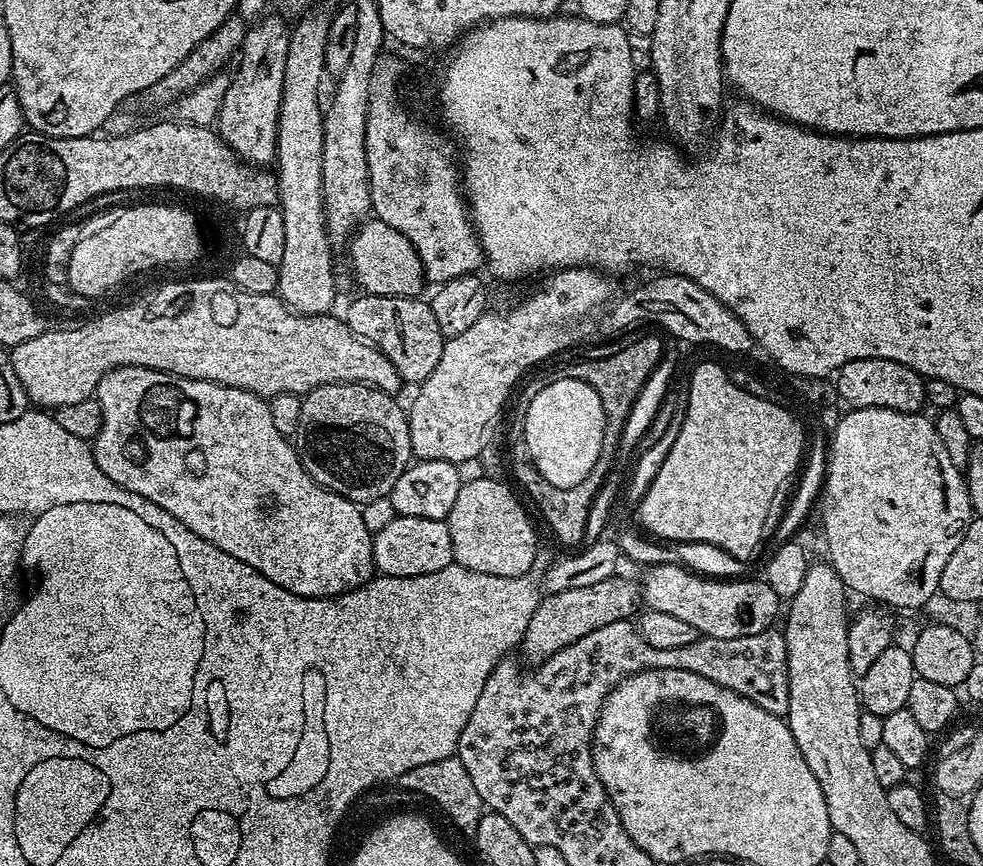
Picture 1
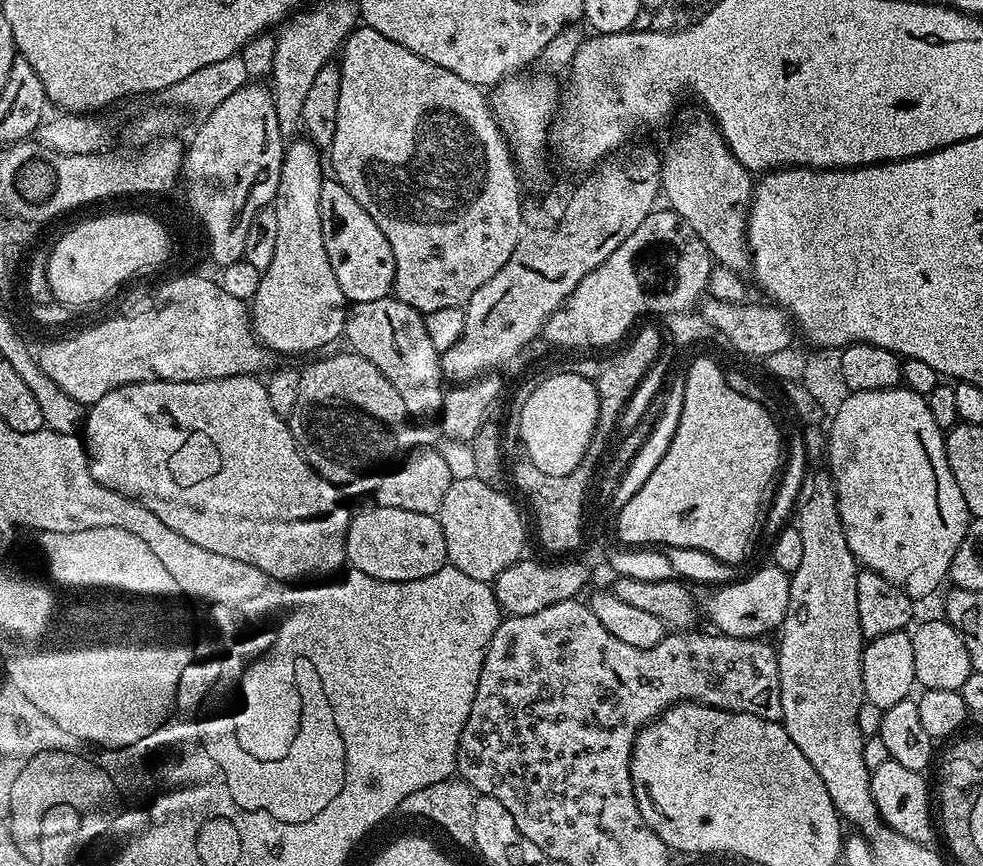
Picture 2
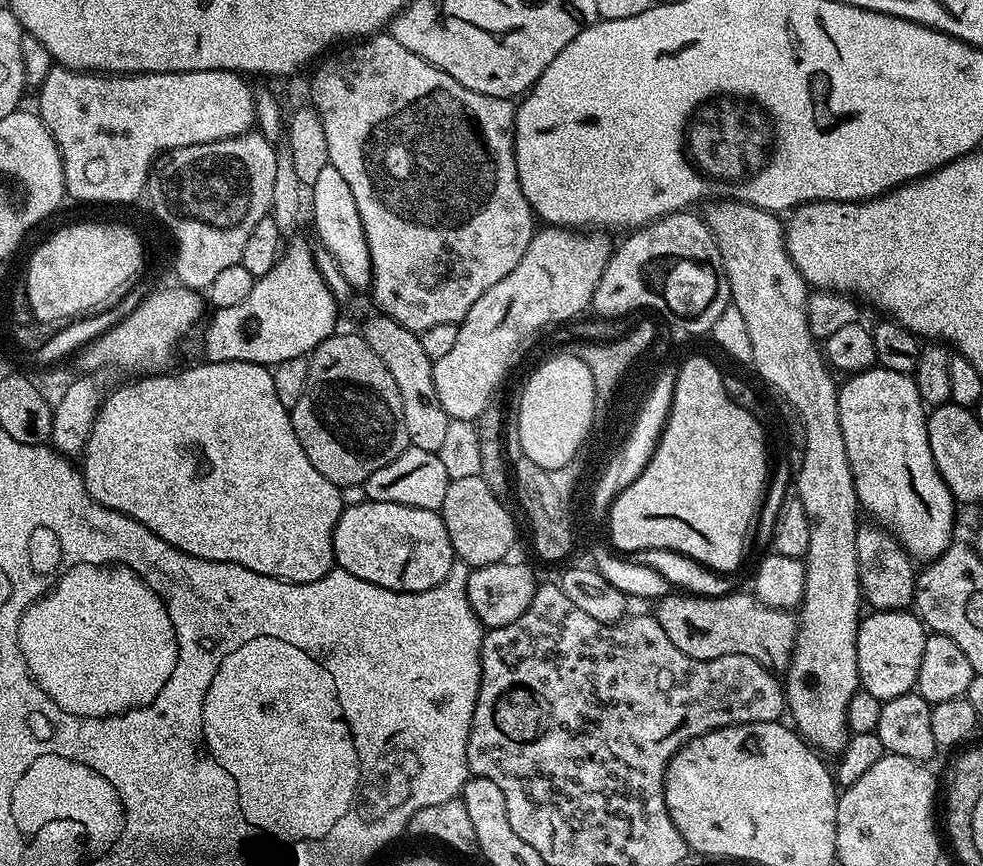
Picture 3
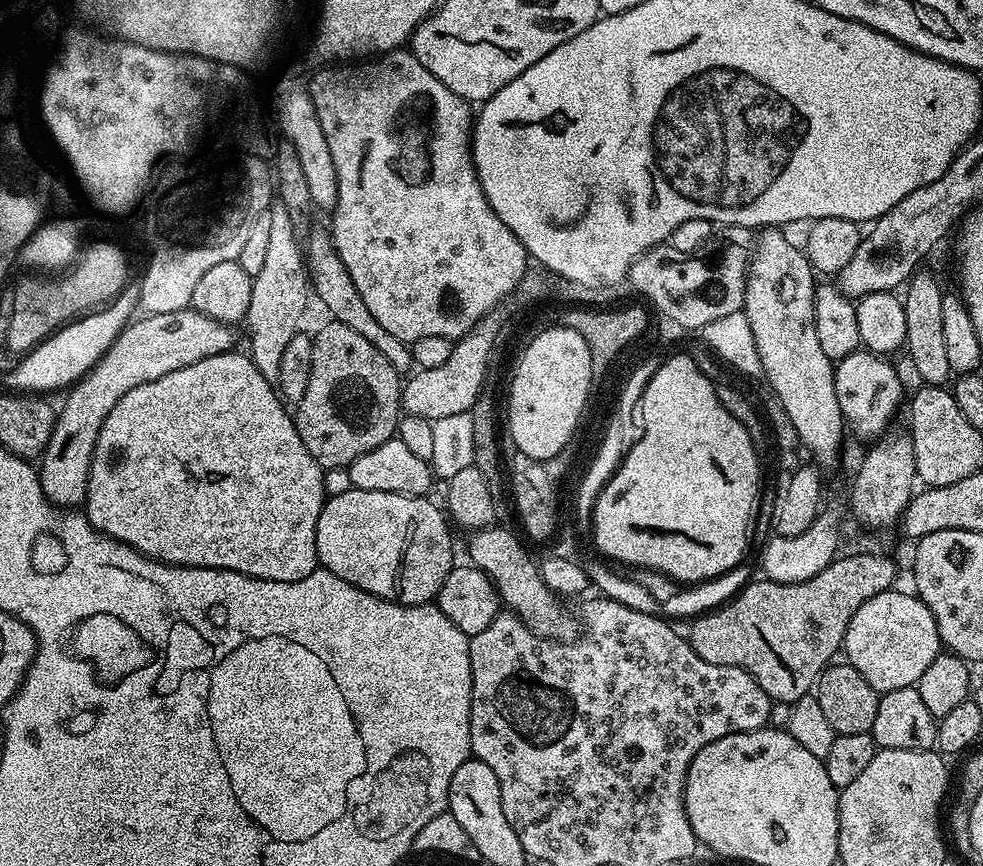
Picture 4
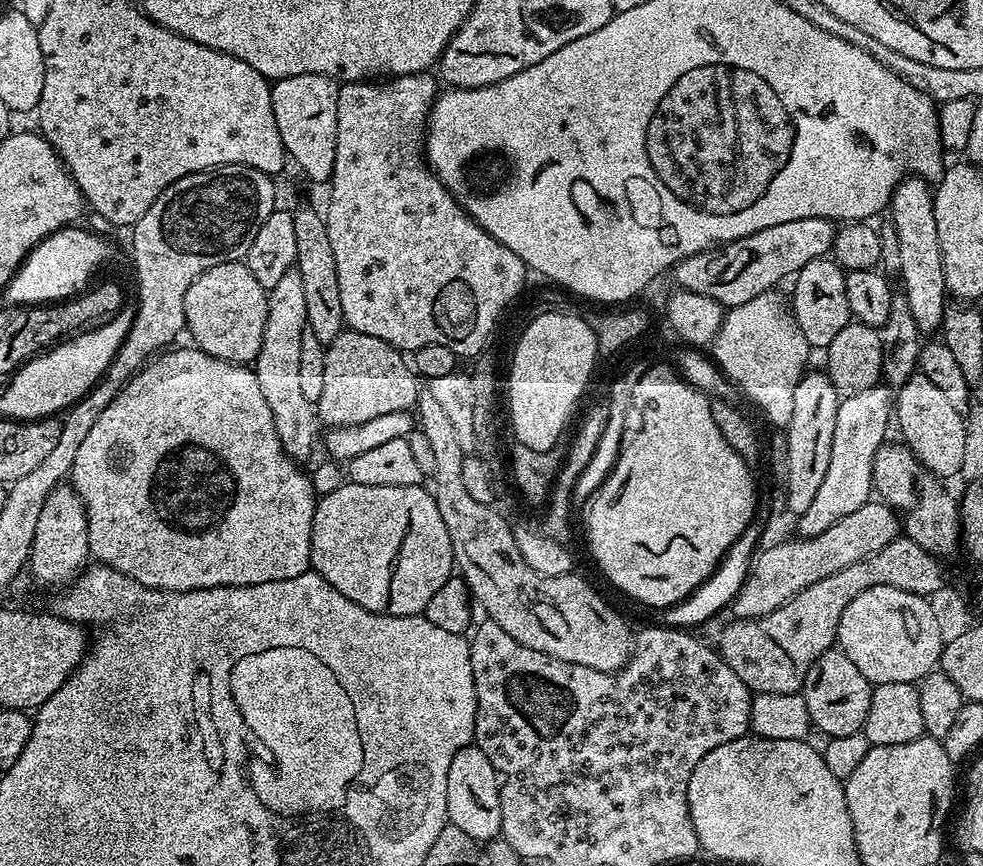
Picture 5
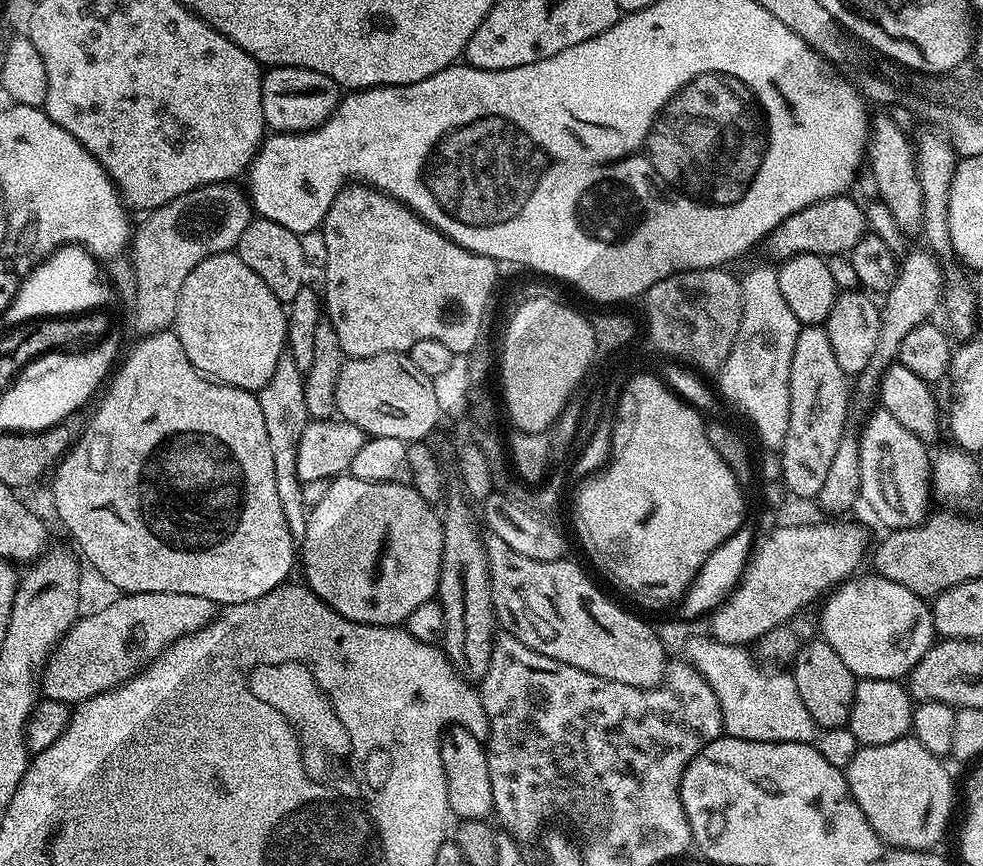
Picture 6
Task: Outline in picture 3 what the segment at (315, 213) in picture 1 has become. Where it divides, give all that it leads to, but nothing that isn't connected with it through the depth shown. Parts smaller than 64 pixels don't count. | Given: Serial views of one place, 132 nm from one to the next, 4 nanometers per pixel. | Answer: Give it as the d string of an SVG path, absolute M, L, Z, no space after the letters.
M300 234L293 235L270 274L255 277L250 294L238 306L217 308L207 317L204 356L208 362L254 362L275 366L287 359L307 357L337 331L338 303L316 265L314 248Z

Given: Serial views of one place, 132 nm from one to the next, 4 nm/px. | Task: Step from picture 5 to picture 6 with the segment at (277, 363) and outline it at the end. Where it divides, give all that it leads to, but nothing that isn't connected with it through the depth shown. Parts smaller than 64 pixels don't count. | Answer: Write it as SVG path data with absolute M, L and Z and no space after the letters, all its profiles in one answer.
M285 354L280 357L270 382L266 382L258 395L262 418L266 421L266 438L270 441L270 455L274 458L274 482L278 485L278 498L282 501L282 512L286 514L291 538L296 544L300 544L305 538L310 508L304 503L304 484L296 473L298 438L302 438L302 430L306 430L310 417L306 410L304 373L298 370L292 356Z

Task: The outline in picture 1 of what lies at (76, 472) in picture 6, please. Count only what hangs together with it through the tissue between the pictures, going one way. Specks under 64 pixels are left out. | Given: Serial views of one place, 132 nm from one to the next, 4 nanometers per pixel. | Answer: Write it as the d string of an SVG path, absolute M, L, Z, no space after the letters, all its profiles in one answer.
M122 366L110 370L102 378L102 382L96 388L95 400L100 403L102 424L100 433L91 441L90 447L94 458L98 462L98 470L110 478L118 486L154 502L162 510L166 510L186 530L198 534L206 542L210 542L218 550L230 554L230 558L238 558L238 562L246 562L246 566L254 566L258 574L270 578L282 590L290 590L290 594L298 594L306 598L326 598L327 596L340 596L355 588L361 588L367 580L374 575L372 563L372 537L374 533L366 528L361 512L361 505L345 496L334 494L330 489L316 484L314 478L310 478L308 471L302 466L300 455L296 453L293 441L283 436L274 426L269 408L269 401L262 396L256 396L246 390L227 388L221 384L215 384L209 380L191 380L185 376L171 376L169 372L150 370L142 366Z

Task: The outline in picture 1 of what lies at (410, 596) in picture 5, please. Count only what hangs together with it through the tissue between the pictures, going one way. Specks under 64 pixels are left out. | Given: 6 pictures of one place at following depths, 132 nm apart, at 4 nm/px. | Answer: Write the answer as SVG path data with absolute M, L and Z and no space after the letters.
M397 515L372 537L372 563L375 571L382 576L434 574L434 570L442 570L453 562L447 520Z

